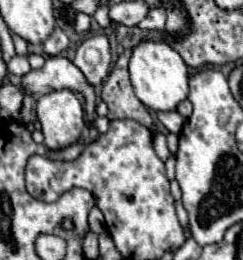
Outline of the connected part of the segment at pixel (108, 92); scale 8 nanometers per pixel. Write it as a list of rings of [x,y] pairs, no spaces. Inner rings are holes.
[[[123,50],[121,56],[117,58],[109,78],[103,84],[103,92],[101,98],[103,102],[109,106],[109,114],[107,118],[113,122],[117,118],[133,118],[137,122],[141,122],[143,126],[147,126],[153,134],[157,132],[157,126],[153,122],[153,116],[149,114],[149,110],[139,102],[139,98],[133,92],[131,80],[129,80],[129,58],[131,58],[133,50]]]

